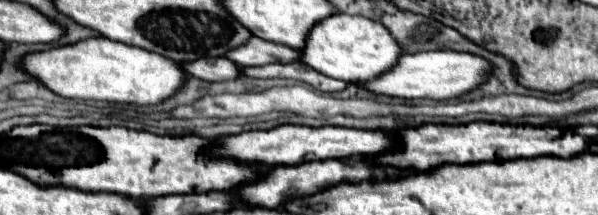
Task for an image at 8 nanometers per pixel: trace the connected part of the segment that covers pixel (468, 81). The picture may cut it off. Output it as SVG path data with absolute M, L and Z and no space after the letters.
M438 50L438 52L422 52L422 54L402 54L388 72L358 84L378 96L450 100L476 88L480 82L486 80L488 72L490 72L490 64L484 58L452 52L452 50Z

